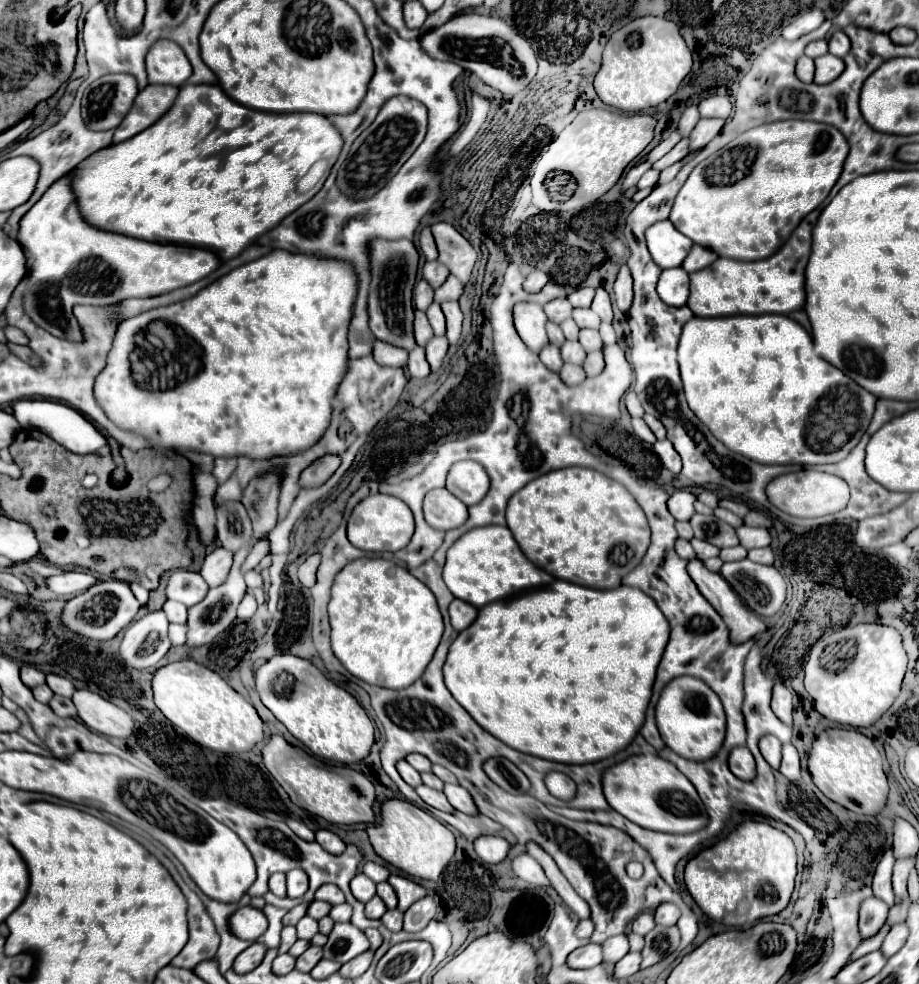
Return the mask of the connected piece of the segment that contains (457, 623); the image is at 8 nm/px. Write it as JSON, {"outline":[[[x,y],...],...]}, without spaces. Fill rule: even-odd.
{"outline":[[[454,599],[450,603],[450,621],[456,631],[464,631],[468,625],[472,625],[476,615],[478,615],[478,609],[462,599]]]}

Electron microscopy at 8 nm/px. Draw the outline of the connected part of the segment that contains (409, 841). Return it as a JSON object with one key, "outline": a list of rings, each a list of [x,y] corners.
{"outline":[[[390,799],[382,805],[382,821],[378,825],[366,827],[370,835],[370,843],[374,851],[396,869],[418,877],[438,881],[440,873],[450,863],[456,843],[450,829],[446,829],[440,821],[436,821],[426,811],[408,803],[406,799]]]}

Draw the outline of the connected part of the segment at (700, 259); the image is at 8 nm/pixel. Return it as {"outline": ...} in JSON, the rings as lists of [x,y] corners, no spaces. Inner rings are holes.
{"outline":[[[692,245],[690,253],[686,255],[686,259],[682,261],[682,267],[688,271],[688,273],[694,273],[698,269],[704,269],[706,265],[710,265],[710,261],[716,261],[718,255],[710,249],[704,249],[702,245]]]}

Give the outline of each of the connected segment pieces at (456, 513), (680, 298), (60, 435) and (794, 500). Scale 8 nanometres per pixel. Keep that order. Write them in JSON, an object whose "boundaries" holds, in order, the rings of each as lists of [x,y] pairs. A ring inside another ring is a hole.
{"boundaries":[[[[434,489],[424,497],[424,517],[440,531],[460,527],[468,517],[468,507],[448,489]]],[[[682,267],[664,269],[658,281],[658,295],[670,307],[682,307],[688,301],[688,273]]],[[[22,399],[22,401],[14,403],[14,417],[18,419],[18,423],[24,429],[36,427],[36,429],[44,431],[50,439],[54,439],[58,445],[66,447],[68,451],[72,451],[76,455],[90,455],[90,453],[96,453],[98,449],[102,449],[104,445],[108,445],[106,437],[80,411],[76,411],[64,403],[46,401],[46,399]]],[[[802,469],[794,473],[786,473],[770,481],[766,487],[768,501],[778,507],[780,511],[792,515],[792,517],[822,517],[830,515],[836,511],[842,511],[848,503],[848,485],[836,475],[828,475],[822,471],[812,471],[812,469]],[[814,499],[814,501],[806,501]]]]}

